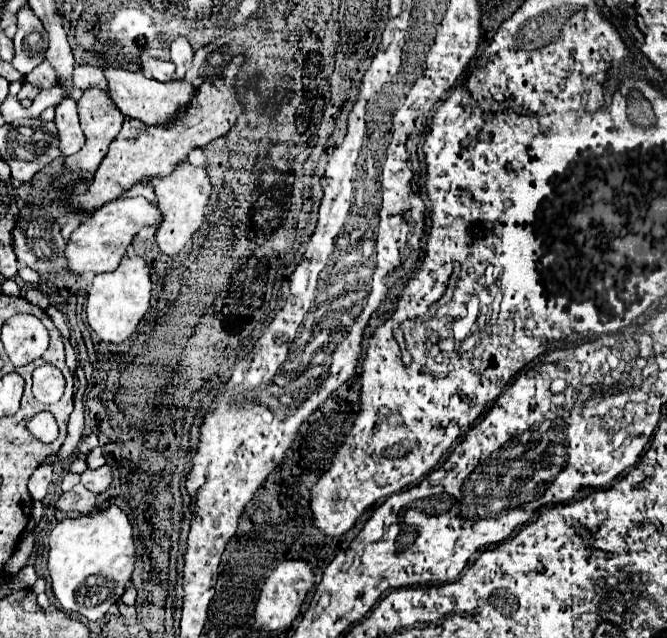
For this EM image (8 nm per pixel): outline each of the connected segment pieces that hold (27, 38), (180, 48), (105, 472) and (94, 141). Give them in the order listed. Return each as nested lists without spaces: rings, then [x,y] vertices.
[[[27,5],[17,13],[17,33],[13,37],[13,43],[15,55],[11,59],[11,65],[21,75],[29,75],[37,65],[45,61],[43,51],[47,47],[47,33]]]
[[[177,37],[177,39],[173,39],[171,45],[169,45],[169,51],[171,51],[171,61],[173,61],[175,67],[177,67],[175,75],[177,75],[179,79],[183,79],[185,73],[187,73],[187,69],[191,69],[191,65],[193,65],[193,49],[191,49],[187,37]]]
[[[103,465],[101,469],[95,469],[95,471],[87,469],[87,471],[81,473],[81,483],[83,483],[87,489],[95,491],[95,493],[105,491],[105,489],[111,485],[111,481],[113,481],[111,465]]]
[[[97,87],[87,89],[83,93],[81,101],[77,103],[77,107],[79,107],[79,121],[81,121],[81,127],[83,127],[87,141],[85,141],[83,149],[79,151],[79,155],[71,155],[65,159],[65,167],[67,167],[67,171],[75,171],[81,177],[91,177],[97,171],[101,159],[107,155],[107,147],[115,139],[115,133],[119,133],[121,123],[123,123],[123,115],[119,115],[119,109],[111,103],[109,95]]]

